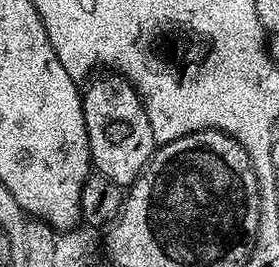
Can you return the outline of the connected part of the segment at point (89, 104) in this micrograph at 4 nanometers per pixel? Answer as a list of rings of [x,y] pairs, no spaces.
[[[119,74],[109,76],[109,80],[94,81],[82,96],[90,152],[99,175],[121,186],[131,186],[149,167],[158,145],[140,93],[127,78]]]

